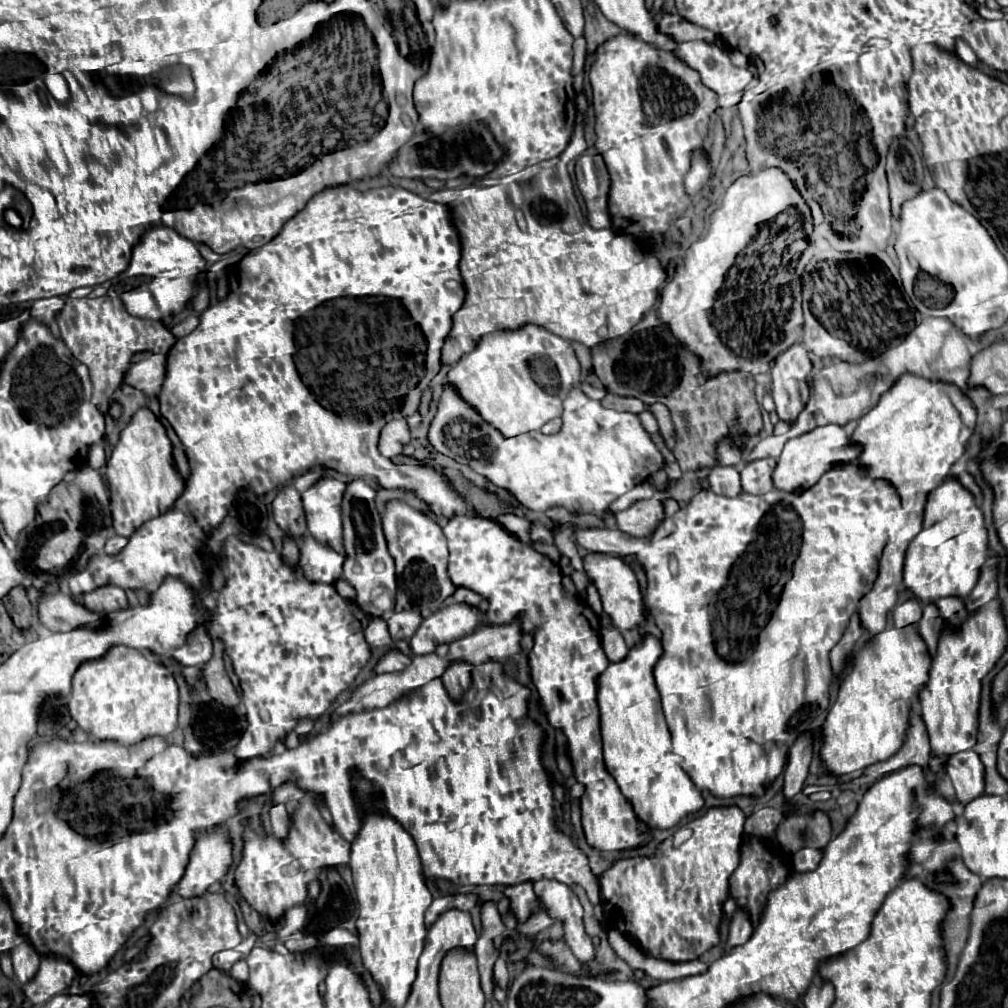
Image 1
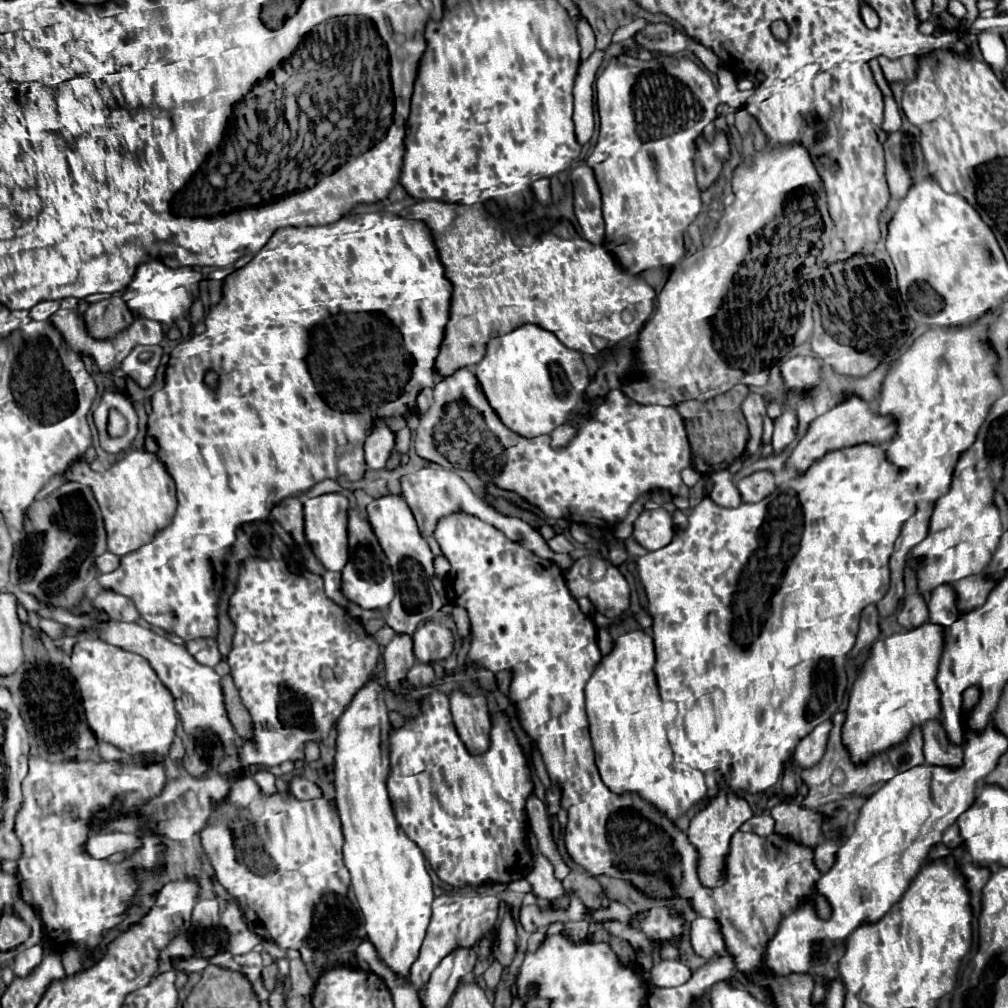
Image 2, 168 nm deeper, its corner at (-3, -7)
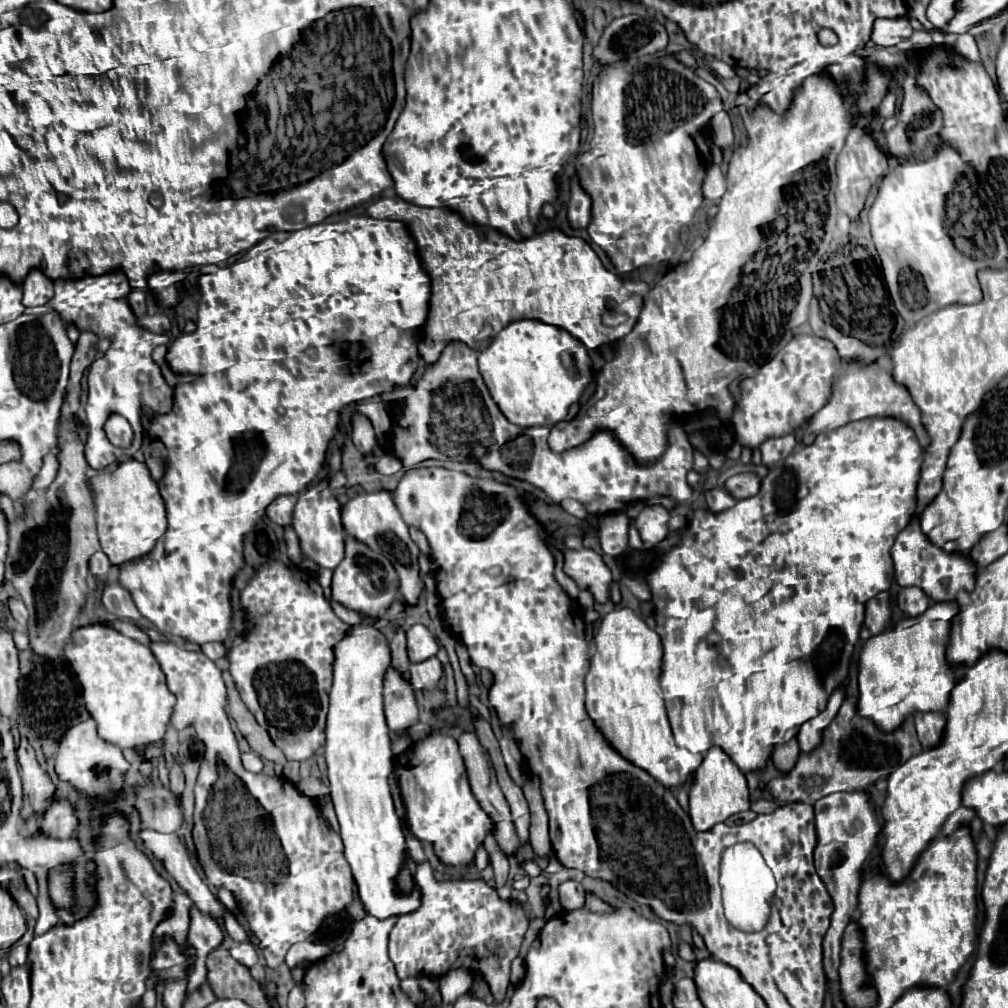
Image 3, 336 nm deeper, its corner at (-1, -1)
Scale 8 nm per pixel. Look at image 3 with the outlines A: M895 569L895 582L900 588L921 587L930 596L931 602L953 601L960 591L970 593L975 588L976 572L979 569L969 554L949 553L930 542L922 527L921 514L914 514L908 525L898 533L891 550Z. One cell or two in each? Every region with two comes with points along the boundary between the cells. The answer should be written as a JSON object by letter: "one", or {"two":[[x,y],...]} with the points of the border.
{"A":"one"}

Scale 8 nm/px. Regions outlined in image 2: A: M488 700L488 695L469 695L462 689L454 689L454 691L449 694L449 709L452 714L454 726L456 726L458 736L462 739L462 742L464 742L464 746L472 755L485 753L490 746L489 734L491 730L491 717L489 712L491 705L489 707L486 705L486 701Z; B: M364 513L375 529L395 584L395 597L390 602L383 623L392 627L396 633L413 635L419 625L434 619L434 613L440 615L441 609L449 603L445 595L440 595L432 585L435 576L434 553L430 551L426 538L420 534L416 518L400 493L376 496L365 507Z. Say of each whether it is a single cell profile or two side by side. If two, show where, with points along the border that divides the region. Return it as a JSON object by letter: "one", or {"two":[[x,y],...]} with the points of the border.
{"A":"one","B":"one"}

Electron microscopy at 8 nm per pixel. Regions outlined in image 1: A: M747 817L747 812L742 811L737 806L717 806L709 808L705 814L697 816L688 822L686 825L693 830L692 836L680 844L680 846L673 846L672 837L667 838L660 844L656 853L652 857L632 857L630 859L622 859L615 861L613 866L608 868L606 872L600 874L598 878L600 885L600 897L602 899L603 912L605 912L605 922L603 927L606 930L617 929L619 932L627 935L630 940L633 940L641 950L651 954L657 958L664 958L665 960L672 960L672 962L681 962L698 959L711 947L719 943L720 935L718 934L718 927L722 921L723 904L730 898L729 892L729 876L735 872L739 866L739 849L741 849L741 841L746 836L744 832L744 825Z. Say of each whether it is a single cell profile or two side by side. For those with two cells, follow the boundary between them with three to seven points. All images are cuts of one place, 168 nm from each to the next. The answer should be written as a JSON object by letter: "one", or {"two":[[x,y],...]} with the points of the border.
{"A":"one"}

